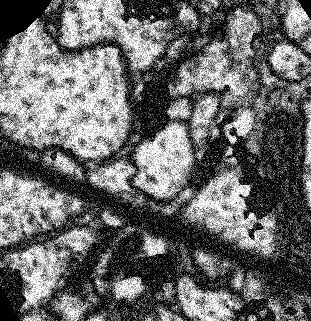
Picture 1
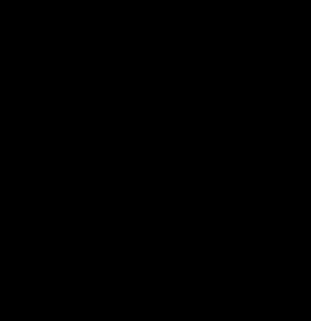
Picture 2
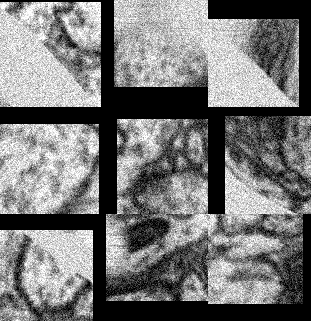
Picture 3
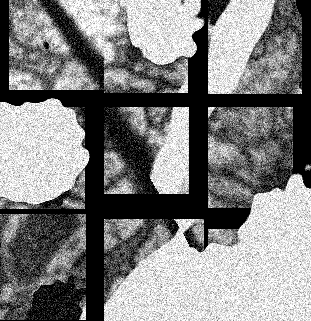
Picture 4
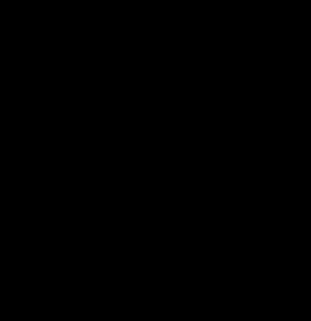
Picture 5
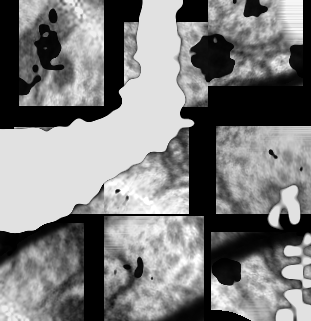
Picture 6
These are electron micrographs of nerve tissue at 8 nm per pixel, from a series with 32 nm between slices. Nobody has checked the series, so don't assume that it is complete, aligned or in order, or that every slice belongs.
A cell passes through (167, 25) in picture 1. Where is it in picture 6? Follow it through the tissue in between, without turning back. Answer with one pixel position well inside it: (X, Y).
(166, 251)

